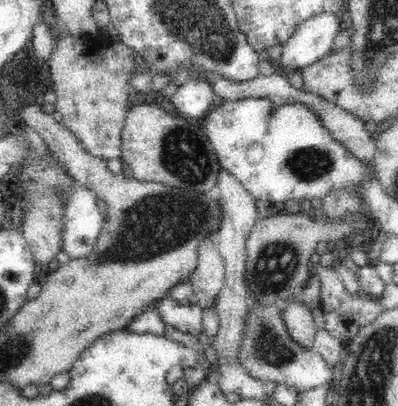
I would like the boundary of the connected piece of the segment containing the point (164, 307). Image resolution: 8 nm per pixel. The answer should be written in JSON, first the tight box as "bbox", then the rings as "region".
{"bbox":[157,295,204,341],"region":[[[168,295],[157,302],[157,313],[166,325],[172,325],[181,331],[189,332],[204,341],[201,307],[197,304],[180,304],[177,301],[173,301]]]}

